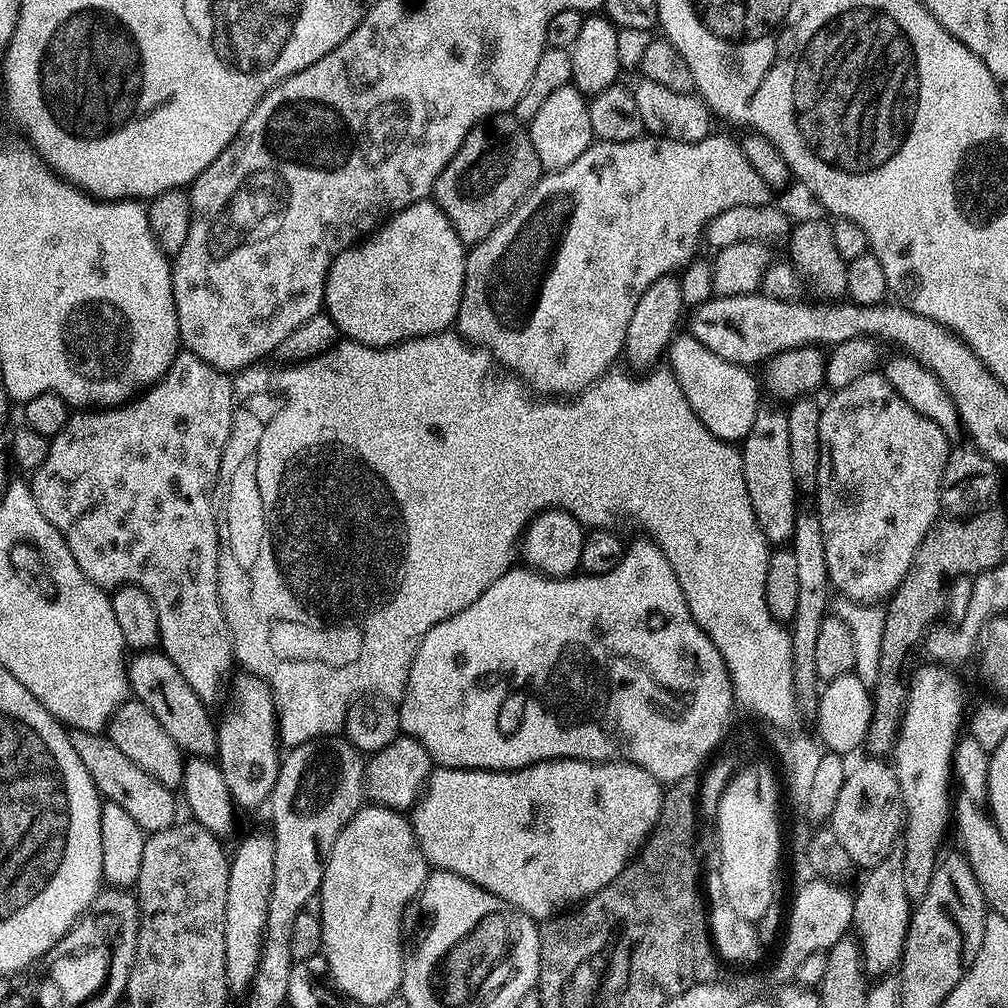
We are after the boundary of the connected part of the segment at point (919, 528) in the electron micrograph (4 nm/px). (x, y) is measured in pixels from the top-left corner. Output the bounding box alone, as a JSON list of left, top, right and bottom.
[814,371,950,606]

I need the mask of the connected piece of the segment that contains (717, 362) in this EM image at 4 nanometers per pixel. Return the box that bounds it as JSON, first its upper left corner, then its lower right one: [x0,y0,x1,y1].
[666,332,762,443]

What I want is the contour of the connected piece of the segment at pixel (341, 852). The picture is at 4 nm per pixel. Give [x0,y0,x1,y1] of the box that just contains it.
[320,806,430,1006]

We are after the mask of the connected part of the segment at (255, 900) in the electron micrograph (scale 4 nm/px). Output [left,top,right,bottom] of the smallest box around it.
[226,831,274,993]

